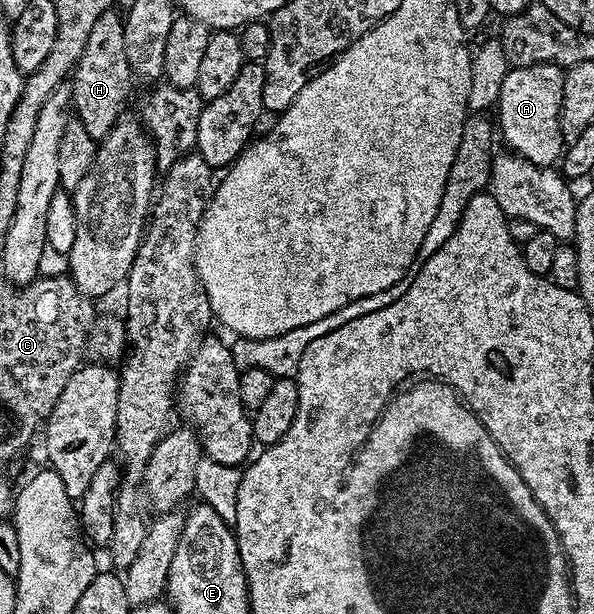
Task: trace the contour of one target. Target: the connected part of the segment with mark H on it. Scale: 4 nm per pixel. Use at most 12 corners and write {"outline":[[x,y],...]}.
{"outline":[[100,25],[69,83],[77,121],[102,141],[133,72],[123,28]]}

